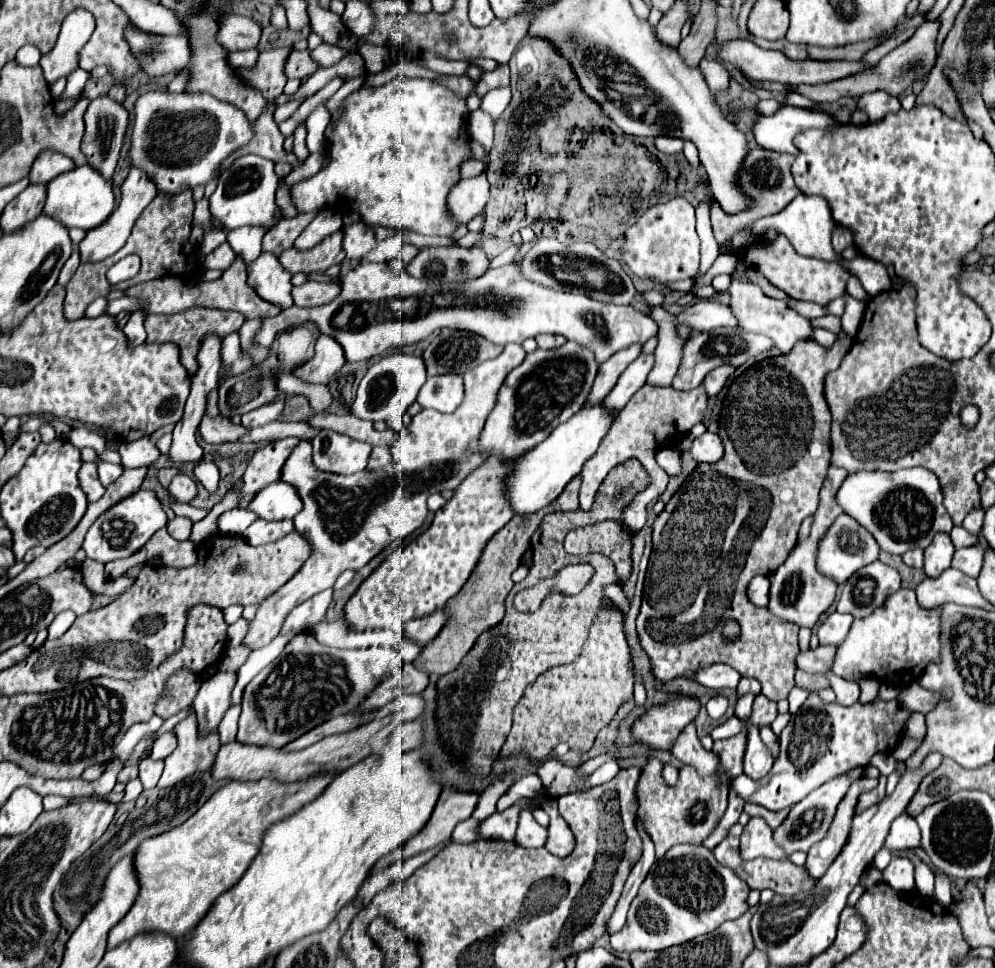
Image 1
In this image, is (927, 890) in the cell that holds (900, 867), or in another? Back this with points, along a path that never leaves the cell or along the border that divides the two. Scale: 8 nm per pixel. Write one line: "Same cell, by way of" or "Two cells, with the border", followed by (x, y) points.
Two cells, with the border (913, 858), (913, 861), (915, 863), (915, 890)

